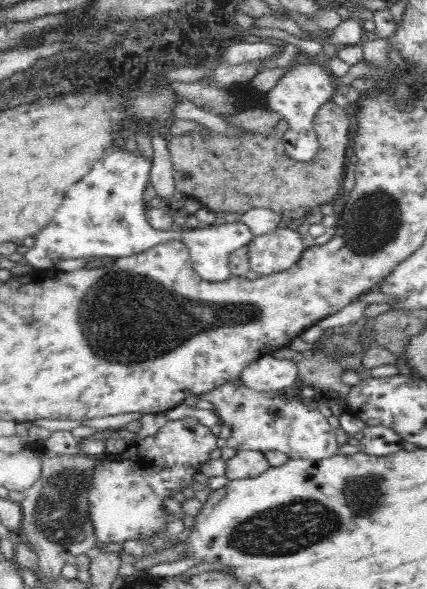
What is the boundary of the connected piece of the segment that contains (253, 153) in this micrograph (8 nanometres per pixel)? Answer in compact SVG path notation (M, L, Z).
M333 102L325 103L319 108L315 116L315 130L319 138L319 150L315 158L307 162L293 160L283 150L283 134L287 130L287 122L279 122L277 130L271 138L263 138L261 134L247 132L247 136L237 140L225 138L221 134L213 134L217 140L201 140L203 134L189 134L183 138L195 138L195 140L167 140L171 162L173 162L173 174L175 177L176 190L179 190L185 198L192 197L200 204L213 212L237 212L245 214L252 208L271 209L283 217L289 217L295 223L302 221L307 214L317 211L323 204L332 203L343 183L345 174L345 161L350 153L349 140L351 140L349 116L345 109Z

